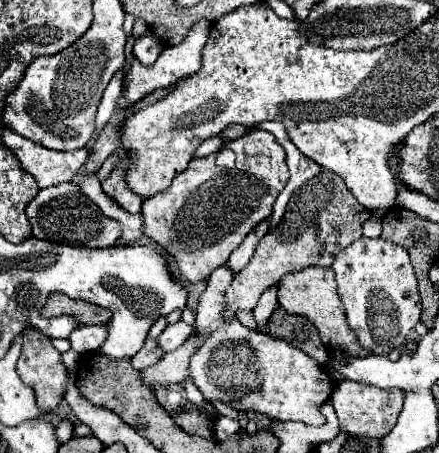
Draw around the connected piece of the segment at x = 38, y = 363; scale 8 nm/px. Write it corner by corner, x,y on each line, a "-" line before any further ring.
26,329
22,333
22,355
18,359
18,375
34,387
36,391
36,401
42,411
52,411
60,405
64,399
64,393
68,389
68,371
60,359
60,351
56,351
46,335
42,335
36,329

